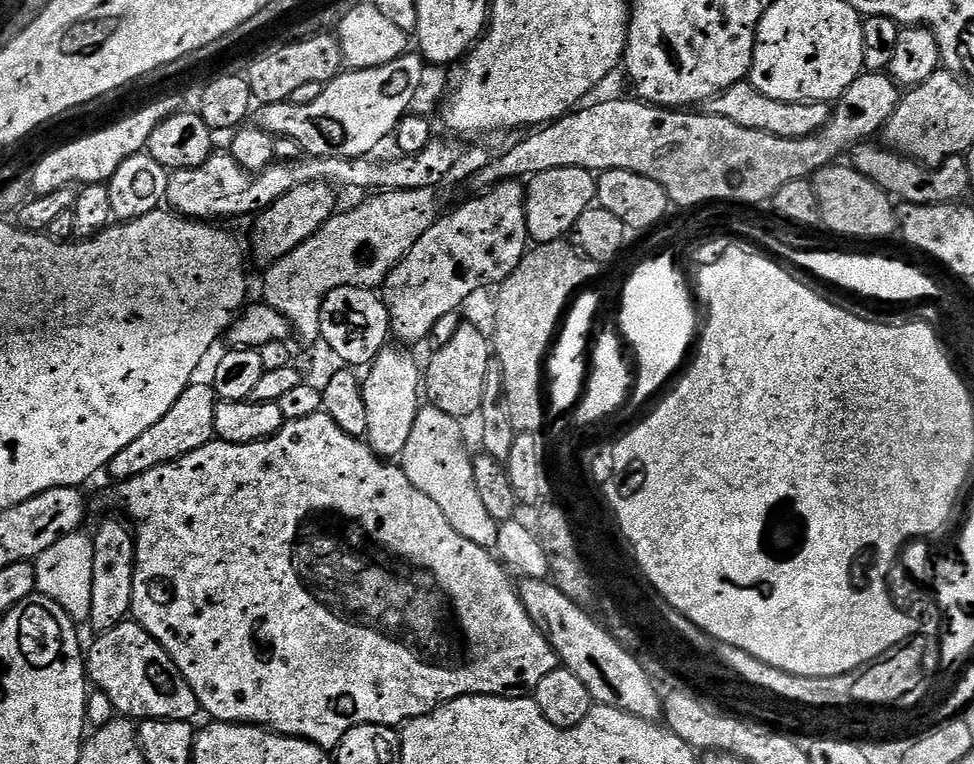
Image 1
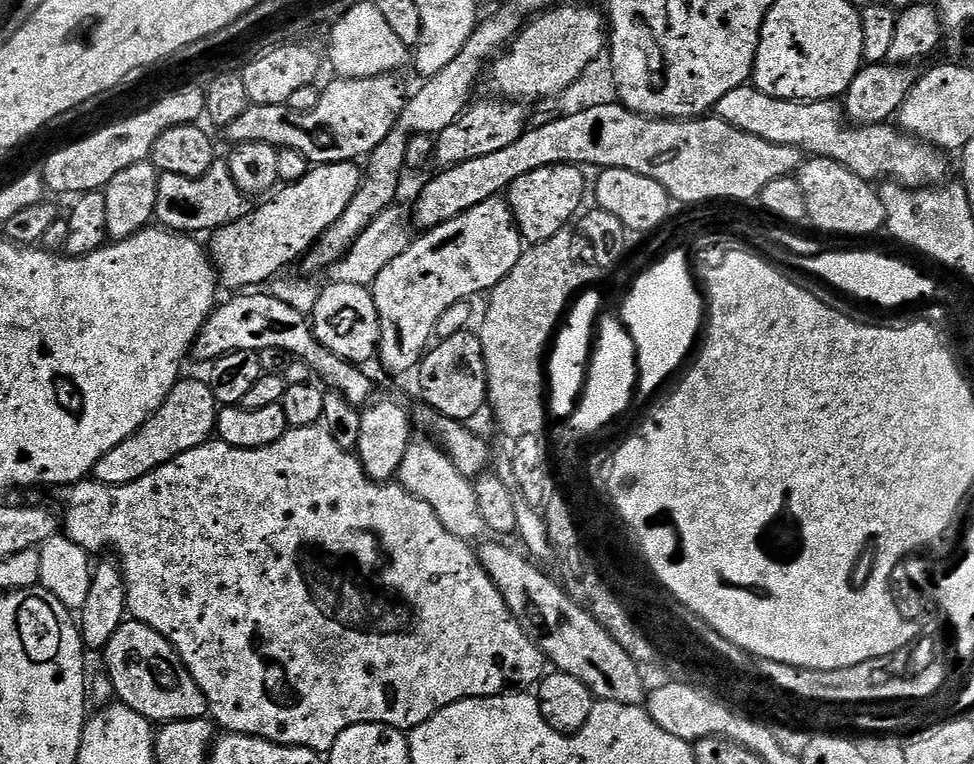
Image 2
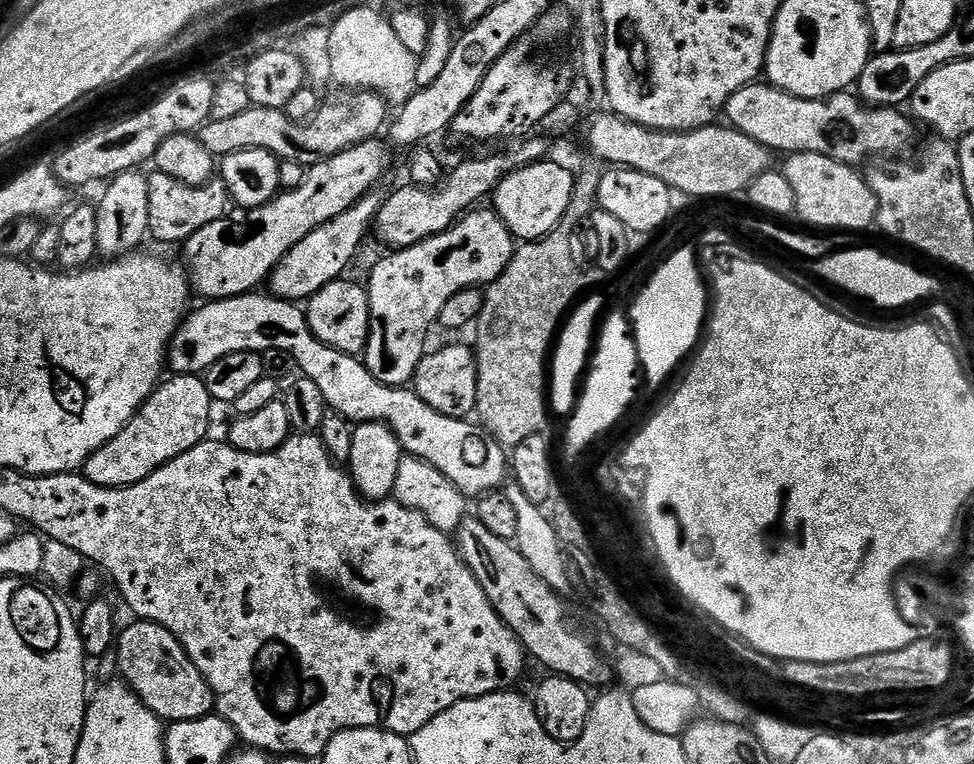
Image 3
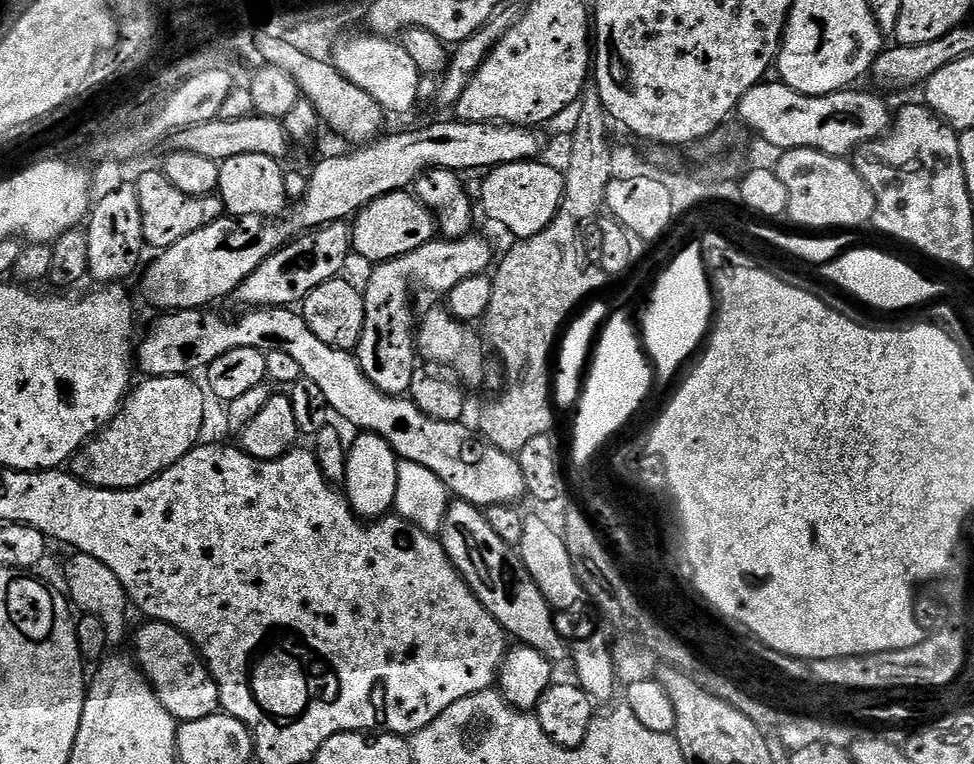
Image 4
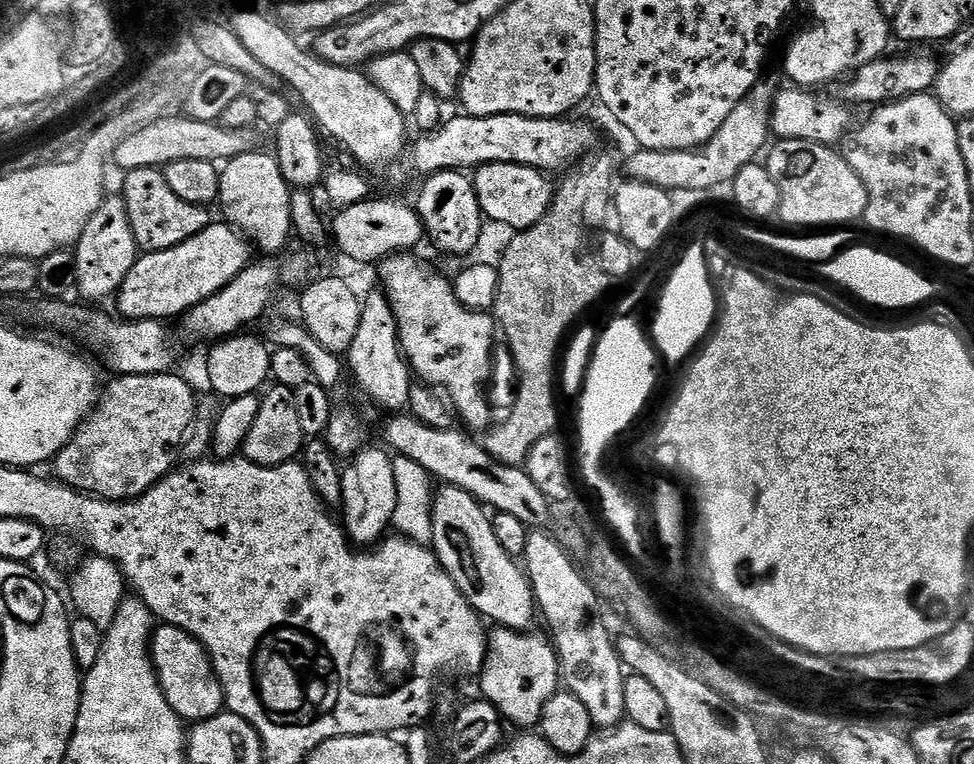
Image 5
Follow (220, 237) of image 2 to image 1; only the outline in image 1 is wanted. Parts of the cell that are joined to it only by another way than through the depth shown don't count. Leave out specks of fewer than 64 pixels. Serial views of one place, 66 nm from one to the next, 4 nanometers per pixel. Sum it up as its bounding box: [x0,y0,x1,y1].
[252,183,337,262]

